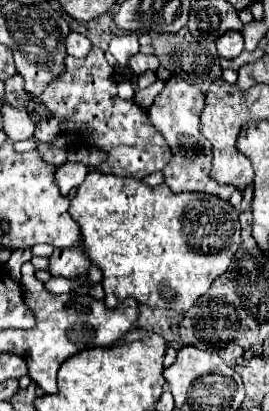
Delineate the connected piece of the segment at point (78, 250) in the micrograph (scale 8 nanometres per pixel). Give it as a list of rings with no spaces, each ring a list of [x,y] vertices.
[[[84,241],[76,243],[72,249],[54,249],[50,255],[50,273],[62,275],[62,277],[78,277],[86,273],[90,267],[90,259],[84,251]]]

